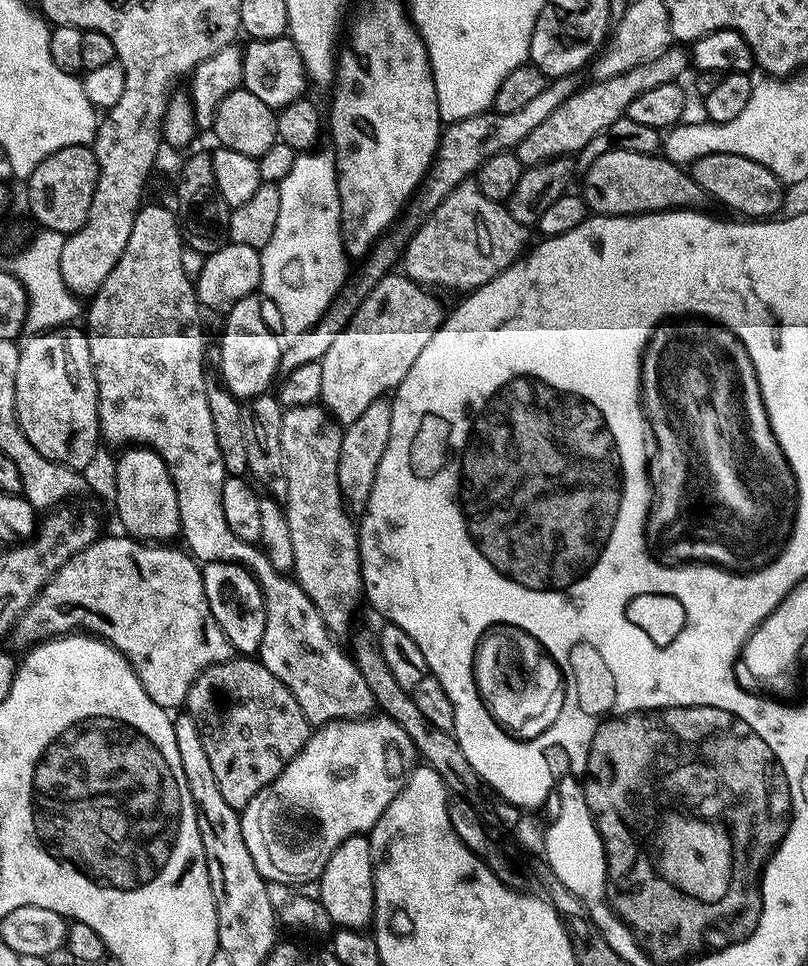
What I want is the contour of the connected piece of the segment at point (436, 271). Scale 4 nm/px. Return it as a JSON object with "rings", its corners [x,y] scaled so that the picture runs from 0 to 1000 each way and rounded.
{"rings":[[[588,185],[574,186],[505,247],[505,254],[498,262],[498,282],[514,294],[525,295],[526,299],[551,298],[554,302],[578,304],[621,284],[621,280],[626,280],[649,264],[656,253],[653,240],[655,237],[640,230],[620,208],[601,205],[601,201],[597,201],[597,197],[589,192]]]}

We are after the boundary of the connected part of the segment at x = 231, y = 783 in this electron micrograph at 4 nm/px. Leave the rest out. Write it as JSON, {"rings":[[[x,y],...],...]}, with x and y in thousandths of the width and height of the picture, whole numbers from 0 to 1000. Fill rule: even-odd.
{"rings":[[[288,681],[274,687],[261,687],[245,698],[245,702],[235,710],[230,733],[235,740],[243,744],[243,751],[250,764],[250,772],[255,772],[255,785],[260,785],[260,793],[265,796],[265,805],[270,805],[270,818],[275,818],[275,826],[280,826],[280,830],[285,830],[285,834],[293,839],[306,837],[307,827],[317,824],[319,818],[324,818],[334,810],[339,810],[344,805],[344,801],[349,801],[351,794],[370,781],[374,772],[379,772],[384,761],[384,751],[379,739],[374,739],[374,731],[369,731],[369,723],[364,723],[364,718],[359,718],[354,709],[344,706],[344,702],[339,702],[334,698],[334,694],[329,694],[329,689],[317,681]]]}

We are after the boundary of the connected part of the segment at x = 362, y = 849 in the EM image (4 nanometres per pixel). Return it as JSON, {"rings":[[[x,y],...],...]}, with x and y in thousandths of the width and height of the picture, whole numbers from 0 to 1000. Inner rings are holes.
{"rings":[[[450,863],[433,865],[406,883],[406,891],[396,906],[394,918],[394,931],[408,946],[412,958],[422,961],[454,962],[462,955],[465,946],[459,869]]]}

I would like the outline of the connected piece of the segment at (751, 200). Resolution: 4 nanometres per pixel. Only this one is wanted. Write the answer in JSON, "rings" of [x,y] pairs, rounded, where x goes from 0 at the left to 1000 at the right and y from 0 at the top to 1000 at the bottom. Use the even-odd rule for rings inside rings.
{"rings":[[[879,159],[869,161],[854,172],[854,177],[859,188],[864,188],[864,193],[869,193],[873,204],[887,207],[891,211],[897,211],[901,215],[907,215],[907,220],[915,222],[921,226],[955,226],[962,223],[960,219],[970,211],[972,192],[967,190],[965,185],[953,176],[948,176],[948,172],[943,172],[943,168],[933,168],[933,164],[918,164],[918,159]]]}

